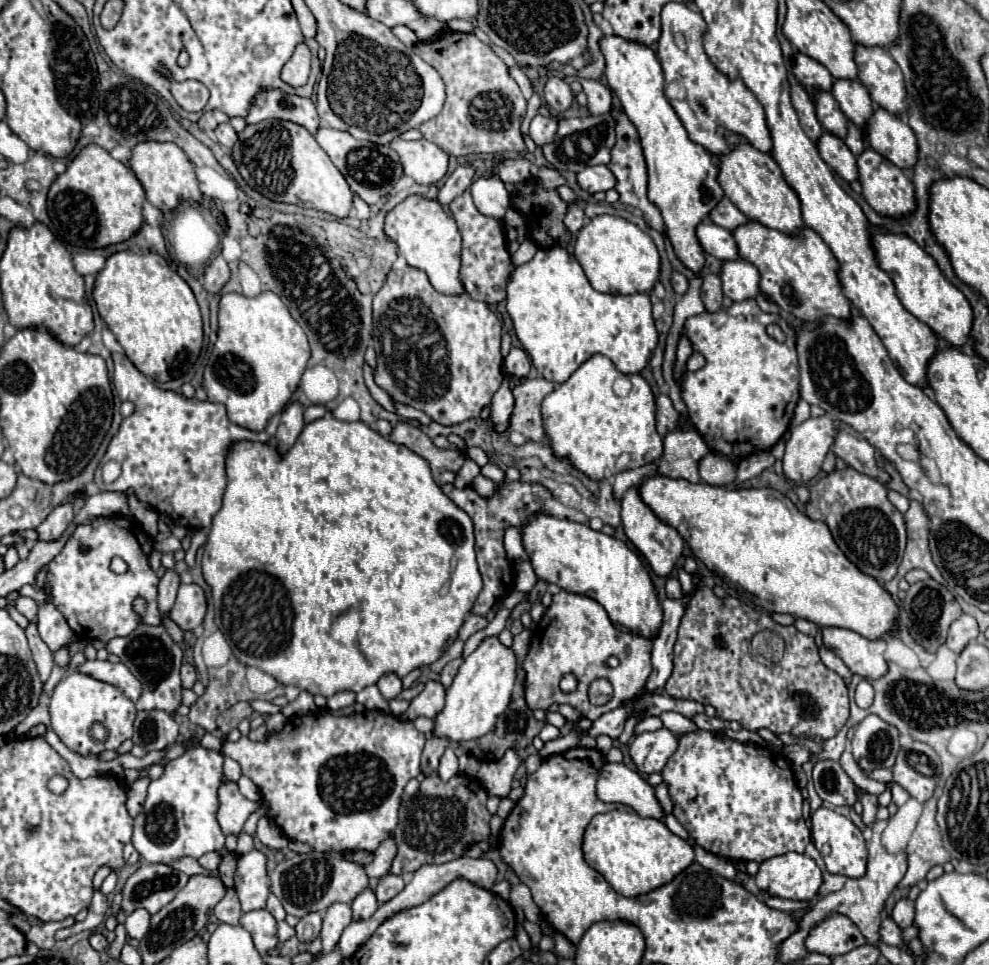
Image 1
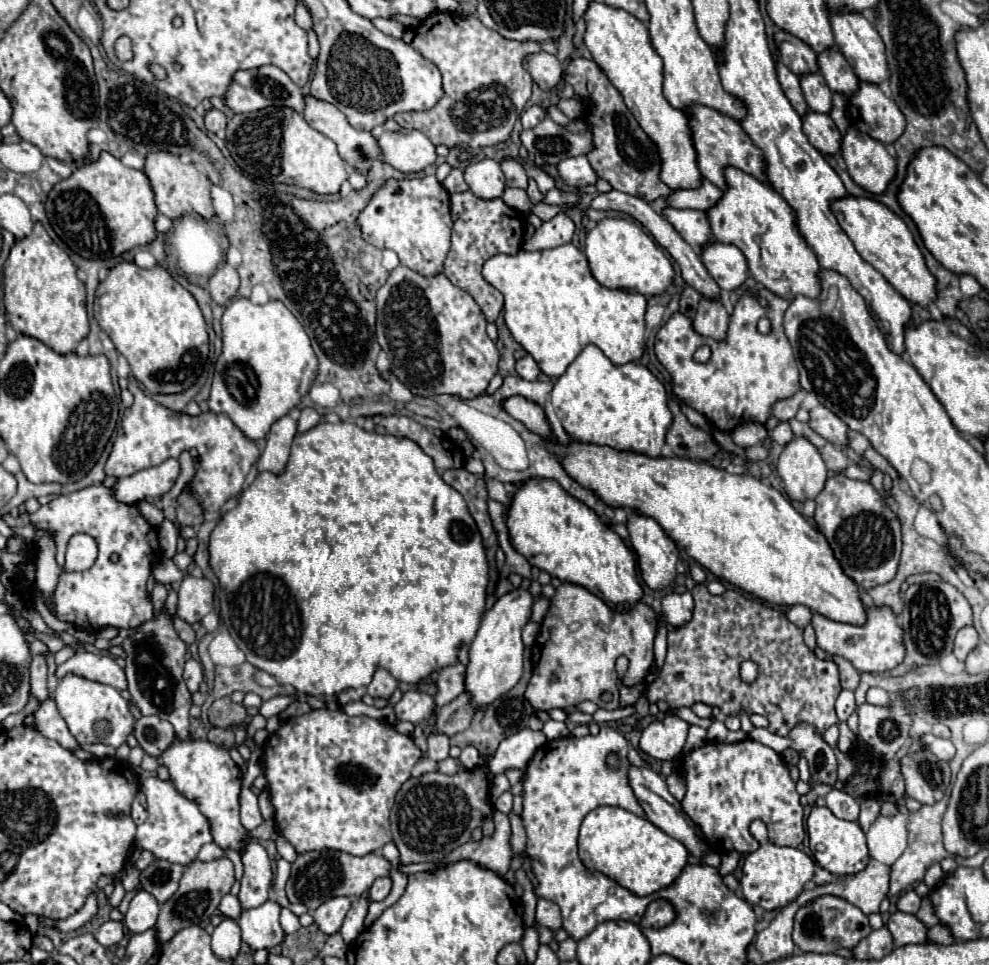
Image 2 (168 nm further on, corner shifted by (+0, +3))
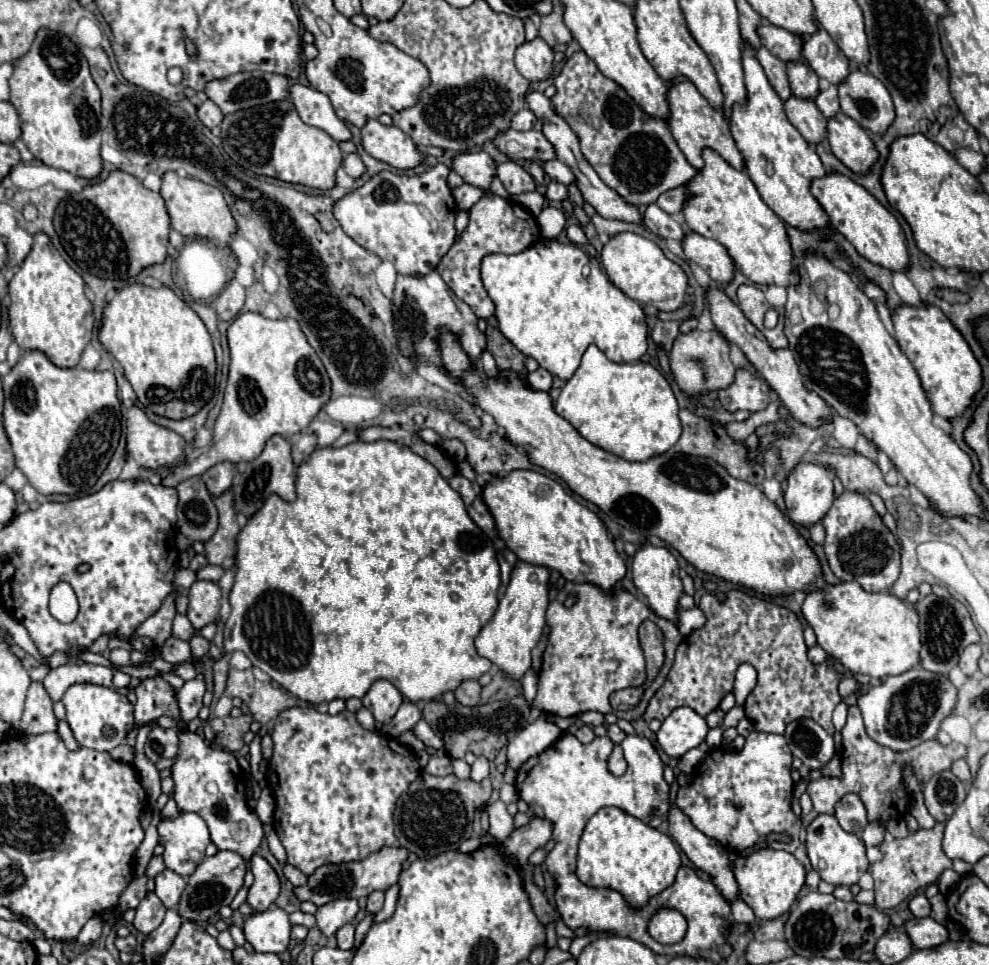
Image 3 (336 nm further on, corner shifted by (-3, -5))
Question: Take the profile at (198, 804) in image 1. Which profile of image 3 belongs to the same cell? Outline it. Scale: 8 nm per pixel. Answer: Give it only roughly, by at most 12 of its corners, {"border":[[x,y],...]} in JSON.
{"border":[[201,816],[159,822],[165,866],[191,876],[211,842]]}

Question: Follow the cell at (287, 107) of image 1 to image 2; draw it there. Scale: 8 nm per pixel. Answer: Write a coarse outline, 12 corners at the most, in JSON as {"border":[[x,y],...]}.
{"border":[[276,66],[236,72],[224,104],[304,112],[302,90]]}

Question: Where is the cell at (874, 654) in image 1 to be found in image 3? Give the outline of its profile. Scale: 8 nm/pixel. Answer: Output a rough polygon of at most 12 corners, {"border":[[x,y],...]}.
{"border":[[839,582],[807,594],[817,644],[875,680],[919,664],[917,610]]}

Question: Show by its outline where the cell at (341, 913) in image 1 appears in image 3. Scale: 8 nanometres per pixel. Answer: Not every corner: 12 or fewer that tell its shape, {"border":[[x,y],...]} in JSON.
{"border":[[341,898],[317,910],[317,928],[333,936],[357,914],[355,898]]}

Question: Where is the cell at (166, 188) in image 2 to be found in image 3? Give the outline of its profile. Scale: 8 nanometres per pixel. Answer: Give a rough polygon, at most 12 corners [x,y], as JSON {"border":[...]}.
{"border":[[165,172],[171,228],[229,246],[237,222],[219,188]]}

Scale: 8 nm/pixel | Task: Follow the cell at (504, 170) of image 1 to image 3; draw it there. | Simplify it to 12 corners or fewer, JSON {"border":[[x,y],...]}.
{"border":[[513,160],[497,164],[509,194],[535,190],[531,174]]}

